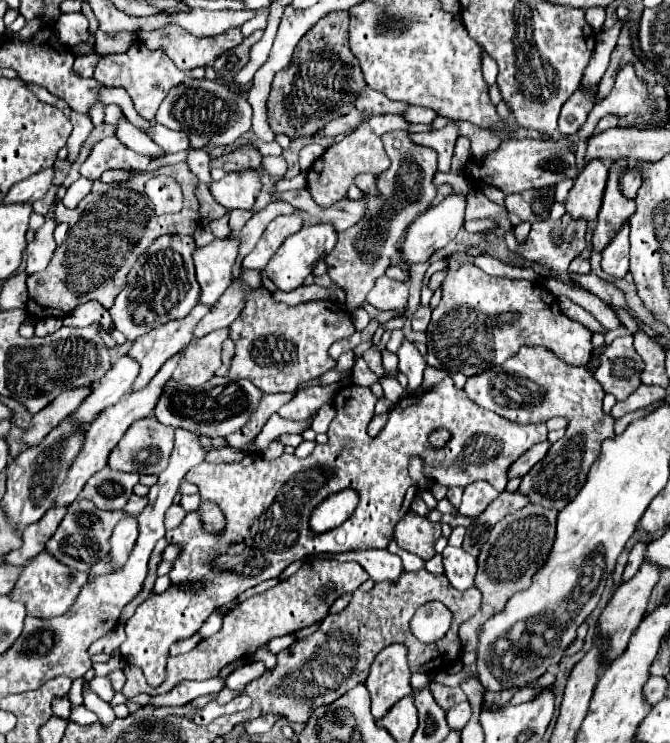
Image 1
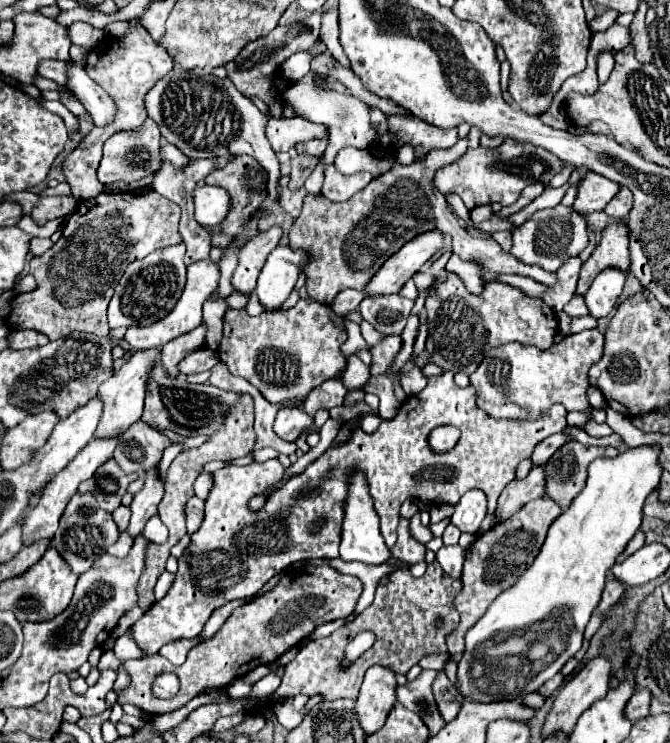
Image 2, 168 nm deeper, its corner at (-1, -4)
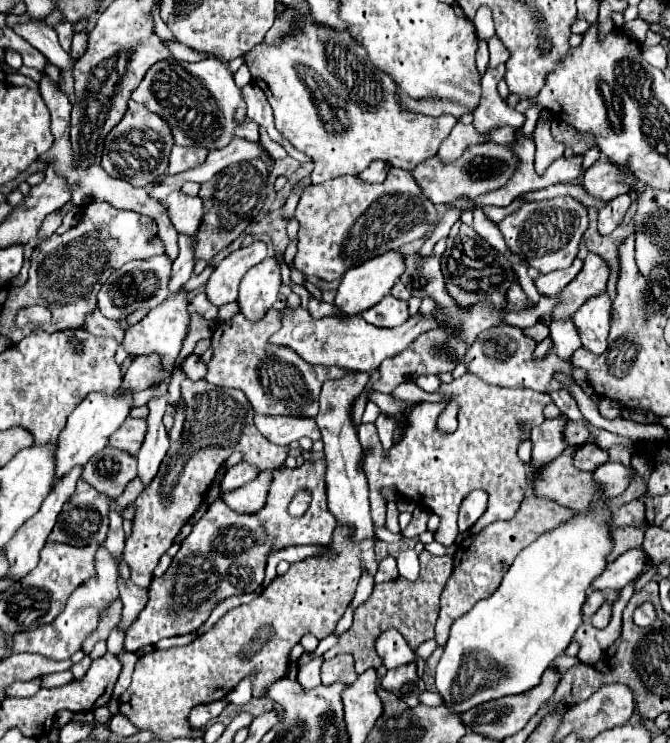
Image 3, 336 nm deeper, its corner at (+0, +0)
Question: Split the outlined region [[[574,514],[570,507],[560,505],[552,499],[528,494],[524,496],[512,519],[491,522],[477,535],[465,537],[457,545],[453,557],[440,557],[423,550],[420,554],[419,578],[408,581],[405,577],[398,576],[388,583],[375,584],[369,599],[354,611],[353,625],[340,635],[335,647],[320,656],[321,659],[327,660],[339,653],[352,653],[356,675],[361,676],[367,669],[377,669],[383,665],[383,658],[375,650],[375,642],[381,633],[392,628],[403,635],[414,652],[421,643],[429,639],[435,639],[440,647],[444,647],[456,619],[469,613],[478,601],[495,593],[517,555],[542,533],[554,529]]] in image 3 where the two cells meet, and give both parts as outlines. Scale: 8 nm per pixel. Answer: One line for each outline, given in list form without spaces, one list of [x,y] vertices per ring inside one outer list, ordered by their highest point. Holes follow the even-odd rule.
[[[524,496],[517,514],[512,519],[491,522],[481,529],[477,535],[470,534],[465,537],[453,555],[453,573],[447,581],[443,594],[440,597],[440,613],[435,624],[435,640],[440,647],[444,647],[449,639],[450,629],[456,619],[481,601],[487,599],[495,593],[509,566],[517,558],[517,555],[528,545],[535,542],[537,538],[550,529],[554,529],[565,520],[573,517],[575,513],[570,507],[560,505],[556,501],[548,498]]]
[[[423,550],[420,554],[420,576],[415,581],[408,581],[405,577],[398,576],[397,579],[388,583],[377,583],[374,586],[373,592],[370,593],[369,599],[366,599],[362,605],[354,611],[353,625],[348,631],[345,631],[338,639],[337,645],[323,653],[320,657],[323,660],[330,659],[339,655],[339,653],[352,653],[355,658],[354,668],[357,676],[361,676],[367,669],[381,667],[383,658],[379,657],[375,650],[375,642],[381,633],[385,630],[395,629],[399,631],[412,651],[416,651],[425,641],[435,638],[435,624],[440,613],[440,597],[443,594],[447,581],[453,573],[454,560],[451,556],[432,555],[428,550]]]

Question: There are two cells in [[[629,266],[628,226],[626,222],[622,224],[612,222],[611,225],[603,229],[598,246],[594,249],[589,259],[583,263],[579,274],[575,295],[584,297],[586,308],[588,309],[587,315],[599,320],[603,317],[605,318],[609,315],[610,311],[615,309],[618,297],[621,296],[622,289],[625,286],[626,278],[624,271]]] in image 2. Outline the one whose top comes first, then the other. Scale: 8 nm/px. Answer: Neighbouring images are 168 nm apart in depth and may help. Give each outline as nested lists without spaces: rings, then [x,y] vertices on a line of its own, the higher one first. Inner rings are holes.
[[[613,223],[603,229],[601,240],[589,259],[583,263],[576,296],[583,296],[592,286],[594,278],[605,269],[626,271],[630,266],[628,226]]]
[[[605,269],[600,272],[588,292],[583,295],[588,314],[594,319],[602,319],[615,309],[618,297],[621,296],[625,286],[624,271],[618,269]]]

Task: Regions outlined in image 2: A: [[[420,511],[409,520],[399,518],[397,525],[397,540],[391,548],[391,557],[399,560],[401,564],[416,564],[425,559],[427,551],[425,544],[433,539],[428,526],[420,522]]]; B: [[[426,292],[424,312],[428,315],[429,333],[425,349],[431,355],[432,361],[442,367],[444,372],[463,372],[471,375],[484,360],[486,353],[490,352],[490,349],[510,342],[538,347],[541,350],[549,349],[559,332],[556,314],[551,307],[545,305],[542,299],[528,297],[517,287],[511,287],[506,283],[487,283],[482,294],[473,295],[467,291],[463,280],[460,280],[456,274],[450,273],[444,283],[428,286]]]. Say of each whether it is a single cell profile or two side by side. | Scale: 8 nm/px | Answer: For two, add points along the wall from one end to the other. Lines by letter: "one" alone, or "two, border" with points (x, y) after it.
A: two, border (409, 520), (409, 533), (424, 545)
B: one

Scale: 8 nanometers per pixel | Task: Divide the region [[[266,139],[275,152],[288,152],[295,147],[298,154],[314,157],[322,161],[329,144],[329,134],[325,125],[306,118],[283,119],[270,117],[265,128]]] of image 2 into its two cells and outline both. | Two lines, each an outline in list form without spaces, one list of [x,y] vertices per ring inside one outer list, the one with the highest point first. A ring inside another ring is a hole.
[[[271,116],[268,118],[265,134],[273,151],[288,152],[297,143],[324,137],[327,135],[327,128],[304,117],[277,119]]]
[[[329,134],[325,135],[320,139],[310,139],[310,141],[305,141],[297,143],[295,146],[298,154],[305,154],[314,157],[316,161],[322,161],[324,158],[324,152],[329,144]]]

